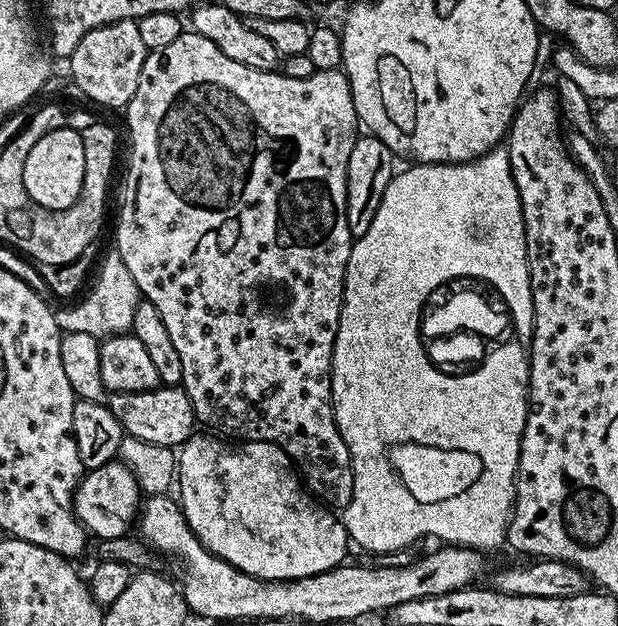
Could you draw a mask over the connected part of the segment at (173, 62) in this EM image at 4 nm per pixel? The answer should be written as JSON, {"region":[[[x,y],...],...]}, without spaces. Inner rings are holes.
{"region":[[[182,32],[179,40],[167,44],[167,48],[159,48],[146,53],[143,60],[143,72],[139,72],[139,84],[135,88],[135,96],[129,102],[127,113],[129,113],[129,134],[133,137],[133,155],[129,158],[129,171],[125,174],[125,195],[121,198],[121,215],[117,218],[115,253],[123,260],[123,264],[127,264],[127,272],[131,272],[131,277],[134,278],[137,291],[141,293],[142,299],[155,304],[155,308],[159,308],[159,316],[163,316],[163,324],[167,324],[167,336],[171,336],[171,344],[175,344],[175,352],[179,352],[179,360],[183,363],[181,385],[184,386],[187,396],[191,400],[198,423],[206,431],[225,440],[236,440],[238,443],[270,442],[283,447],[285,453],[293,459],[309,493],[328,509],[343,512],[353,499],[353,467],[349,464],[349,449],[343,436],[337,431],[337,421],[333,415],[333,349],[335,348],[335,336],[339,332],[341,300],[345,296],[345,269],[355,241],[347,224],[347,160],[351,156],[351,148],[357,143],[359,137],[359,119],[348,78],[340,69],[317,70],[315,76],[311,76],[307,80],[295,80],[287,77],[283,72],[274,73],[271,70],[247,68],[247,64],[239,64],[239,60],[231,60],[231,56],[223,56],[223,52],[219,52],[219,48],[215,48],[215,44],[211,44],[211,40],[192,32]]]}

